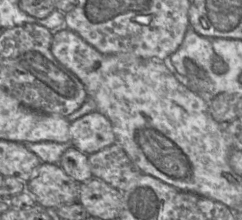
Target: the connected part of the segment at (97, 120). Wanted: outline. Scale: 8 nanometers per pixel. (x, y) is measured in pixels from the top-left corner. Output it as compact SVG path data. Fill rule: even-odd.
M96 110L71 122L69 132L71 145L86 155L116 143L111 122Z

